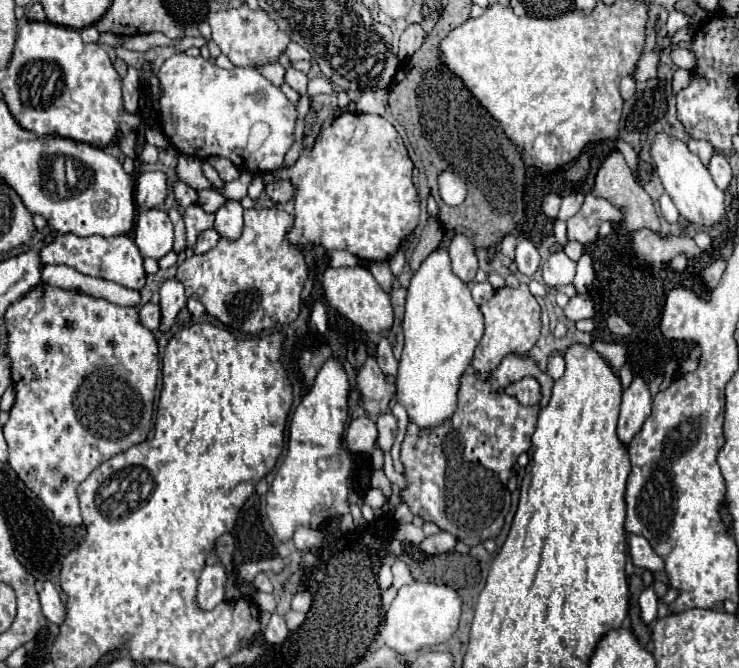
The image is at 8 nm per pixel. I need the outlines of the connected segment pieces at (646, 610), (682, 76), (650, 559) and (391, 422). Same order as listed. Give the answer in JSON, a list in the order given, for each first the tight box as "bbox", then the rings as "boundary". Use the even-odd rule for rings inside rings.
[{"bbox":[640,588,658,624],"boundary":[[[646,588],[642,594],[640,594],[640,618],[644,624],[650,624],[654,618],[656,618],[656,610],[658,610],[658,598],[654,594],[654,588]]]},{"bbox":[672,70,690,94],"boundary":[[[676,70],[674,78],[672,78],[672,94],[678,94],[682,88],[686,88],[690,84],[690,72],[688,70]]]},{"bbox":[628,534,664,572],"boundary":[[[630,534],[630,536],[628,536],[628,546],[630,546],[630,556],[632,556],[634,566],[646,568],[646,570],[650,570],[650,572],[660,572],[660,570],[664,570],[662,558],[660,558],[658,554],[654,554],[654,550],[650,548],[648,540],[644,540],[644,536]]]},{"bbox":[376,412,396,452],"boundary":[[[384,412],[378,416],[376,420],[378,426],[378,438],[376,438],[376,446],[382,452],[390,452],[394,440],[396,440],[396,418],[390,412]]]}]

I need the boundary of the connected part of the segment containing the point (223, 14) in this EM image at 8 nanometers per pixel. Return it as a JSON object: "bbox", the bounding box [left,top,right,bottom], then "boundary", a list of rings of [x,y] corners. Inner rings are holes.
{"bbox":[208,4,292,68],"boundary":[[[242,4],[234,10],[218,10],[208,15],[208,23],[212,26],[212,38],[220,46],[222,54],[226,54],[234,66],[256,66],[262,68],[266,64],[278,62],[280,54],[292,42],[286,32],[280,32],[278,24],[264,12],[262,8],[252,10],[248,4]]]}

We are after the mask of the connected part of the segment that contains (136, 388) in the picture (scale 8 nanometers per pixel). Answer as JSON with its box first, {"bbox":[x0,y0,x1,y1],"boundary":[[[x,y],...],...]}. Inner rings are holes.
{"bbox":[4,284,160,526],"boundary":[[[48,284],[36,286],[22,300],[14,302],[6,312],[6,326],[16,390],[10,420],[4,424],[10,452],[8,464],[62,526],[80,526],[78,484],[104,460],[144,442],[148,436],[160,371],[154,334],[140,324],[134,308]]]}

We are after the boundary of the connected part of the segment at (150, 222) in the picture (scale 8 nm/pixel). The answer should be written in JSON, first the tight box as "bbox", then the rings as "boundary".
{"bbox":[134,208,172,258],"boundary":[[[154,208],[148,212],[140,212],[134,228],[134,242],[142,256],[162,258],[172,250],[172,222],[162,208]]]}

